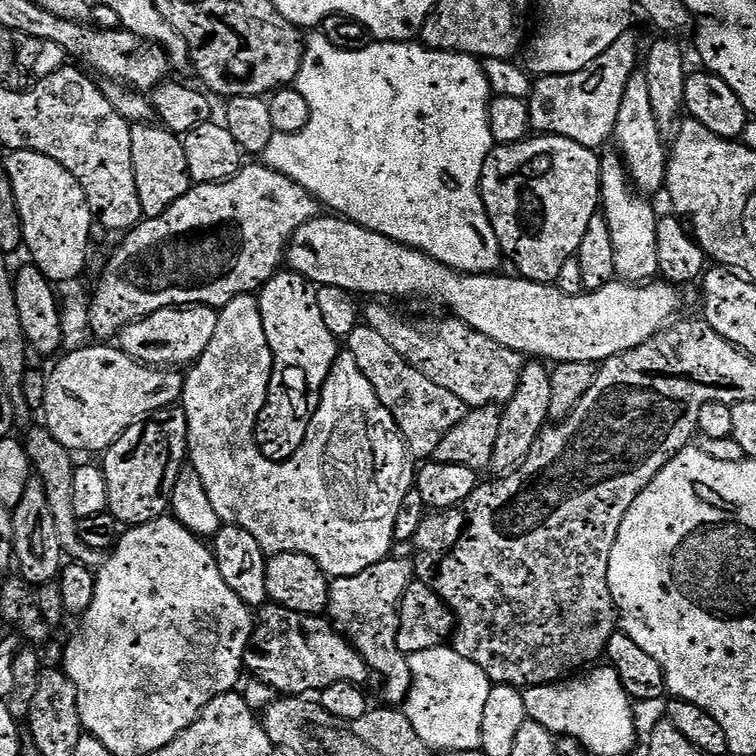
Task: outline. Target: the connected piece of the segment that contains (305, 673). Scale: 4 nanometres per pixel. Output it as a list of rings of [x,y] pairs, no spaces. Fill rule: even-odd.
[[[274,603],[259,609],[258,619],[244,655],[244,666],[249,673],[253,672],[252,676],[257,681],[271,687],[276,694],[301,698],[322,693],[326,686],[334,686],[334,682],[350,682],[364,686],[367,685],[368,676],[370,677],[369,666],[362,654],[358,654],[356,647],[340,635],[323,615],[307,616],[301,612],[286,610]]]

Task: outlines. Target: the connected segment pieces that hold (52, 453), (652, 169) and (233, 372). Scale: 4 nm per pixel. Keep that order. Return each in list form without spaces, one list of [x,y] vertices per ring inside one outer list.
[[[29,427],[29,432],[22,436],[22,443],[32,463],[35,479],[40,480],[46,490],[46,502],[50,502],[50,514],[54,517],[55,528],[58,529],[58,542],[69,561],[79,562],[93,570],[99,569],[106,559],[105,553],[87,548],[78,534],[80,522],[74,514],[73,501],[74,470],[77,465],[72,461],[73,453],[69,452],[66,446],[62,446],[62,442],[58,442],[58,438],[54,438],[54,434],[50,434],[47,427],[39,427]]]
[[[638,70],[628,79],[626,94],[622,94],[622,106],[618,109],[614,138],[616,142],[620,142],[619,155],[628,169],[633,185],[641,193],[656,192],[659,188],[661,191],[665,187],[664,179],[668,173],[670,152],[666,147],[664,135],[660,133],[658,118],[654,114],[654,105],[650,100],[647,71]]]
[[[252,294],[239,296],[231,300],[225,308],[219,309],[219,313],[218,326],[214,330],[214,338],[210,338],[210,346],[206,346],[204,353],[196,359],[195,364],[187,369],[184,376],[182,407],[186,414],[186,426],[188,427],[188,460],[192,469],[198,474],[198,478],[202,478],[206,498],[210,498],[210,506],[214,506],[214,514],[218,514],[221,525],[233,524],[242,530],[250,530],[250,534],[254,534],[254,539],[258,541],[258,546],[262,546],[262,550],[268,556],[306,554],[310,558],[314,558],[314,562],[318,562],[318,566],[330,578],[357,576],[362,574],[362,570],[389,559],[393,555],[392,548],[394,549],[394,518],[398,518],[402,498],[406,498],[406,494],[413,491],[414,488],[414,461],[408,451],[408,443],[404,441],[404,435],[398,430],[390,410],[386,410],[386,406],[382,406],[382,402],[378,402],[378,394],[374,394],[374,386],[370,386],[366,374],[362,374],[362,370],[358,370],[358,362],[354,362],[354,354],[345,351],[342,356],[342,366],[330,370],[328,380],[324,384],[324,391],[320,393],[320,405],[312,416],[302,446],[291,458],[275,464],[262,455],[256,444],[256,423],[262,406],[266,406],[268,378],[272,363],[272,352],[268,348],[266,330],[262,326],[259,299]]]

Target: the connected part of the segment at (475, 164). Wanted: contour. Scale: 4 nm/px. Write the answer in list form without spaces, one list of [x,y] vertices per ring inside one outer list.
[[[312,34],[316,36],[307,37],[306,47],[304,50],[304,61],[300,67],[300,73],[296,76],[294,87],[297,92],[302,94],[302,98],[306,98],[306,102],[310,106],[310,122],[306,122],[306,126],[300,132],[294,134],[275,134],[270,139],[270,144],[266,146],[262,160],[267,167],[272,168],[275,172],[281,172],[286,178],[290,178],[294,182],[298,182],[298,186],[302,186],[311,195],[315,196],[321,205],[324,204],[325,209],[331,210],[335,215],[345,219],[352,220],[358,226],[362,226],[366,230],[374,230],[378,234],[382,234],[391,240],[397,240],[400,244],[408,244],[411,248],[418,248],[428,256],[432,256],[438,262],[442,262],[448,268],[461,274],[496,274],[501,271],[500,260],[502,261],[502,253],[500,243],[492,229],[490,218],[486,214],[486,206],[480,197],[480,175],[482,174],[482,166],[486,162],[486,158],[492,152],[494,147],[492,143],[492,135],[490,134],[490,122],[488,121],[488,106],[492,102],[494,95],[492,87],[488,84],[488,75],[484,73],[484,65],[477,57],[465,56],[462,52],[436,52],[433,48],[425,48],[420,42],[369,42],[366,47],[357,52],[347,52],[346,50],[338,50],[323,34]]]

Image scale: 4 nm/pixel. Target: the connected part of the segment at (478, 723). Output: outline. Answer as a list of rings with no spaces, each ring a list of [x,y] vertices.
[[[451,646],[422,650],[408,657],[408,665],[412,671],[412,688],[402,711],[410,718],[410,726],[414,726],[418,738],[436,754],[475,753],[482,742],[482,713],[493,686],[487,674]]]

